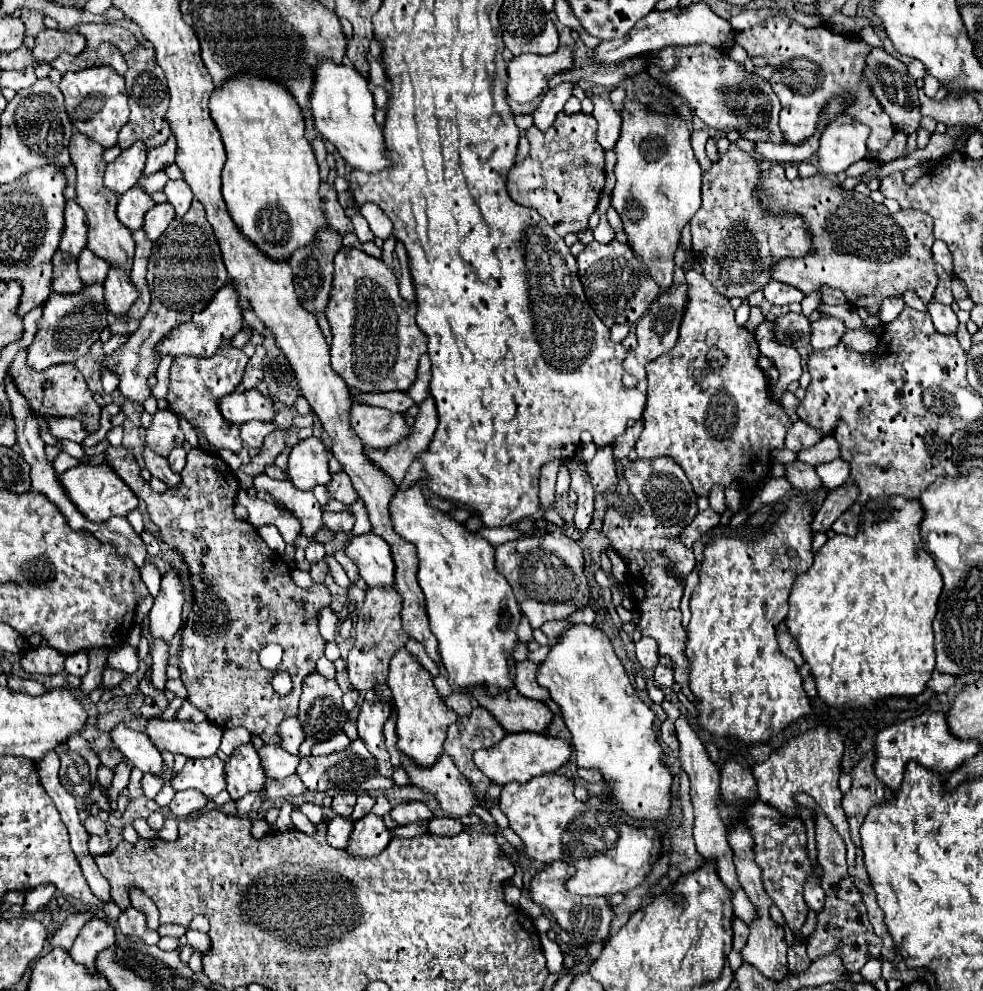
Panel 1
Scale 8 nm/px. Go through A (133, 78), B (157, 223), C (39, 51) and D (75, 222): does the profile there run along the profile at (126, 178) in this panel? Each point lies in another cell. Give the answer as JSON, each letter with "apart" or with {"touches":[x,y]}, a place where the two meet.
{"A":{"touches":[135,142]},"B":"apart","C":"apart","D":"apart"}

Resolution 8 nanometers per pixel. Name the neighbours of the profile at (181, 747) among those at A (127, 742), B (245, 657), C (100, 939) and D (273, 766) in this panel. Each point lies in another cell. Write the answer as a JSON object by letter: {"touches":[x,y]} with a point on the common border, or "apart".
{"A":{"touches":[152,743]},"B":{"touches":[215,724]},"C":"apart","D":"apart"}

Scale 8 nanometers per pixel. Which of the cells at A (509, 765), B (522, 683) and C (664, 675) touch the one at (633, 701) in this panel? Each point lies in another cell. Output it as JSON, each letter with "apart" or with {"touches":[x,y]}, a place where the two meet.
{"A":{"touches":[572,750]},"B":{"touches":[539,683]},"C":"apart"}

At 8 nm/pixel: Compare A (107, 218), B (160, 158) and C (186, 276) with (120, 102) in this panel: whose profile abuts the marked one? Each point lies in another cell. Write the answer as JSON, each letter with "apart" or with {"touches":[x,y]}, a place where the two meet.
{"A":{"touches":[91,139]},"B":"apart","C":"apart"}

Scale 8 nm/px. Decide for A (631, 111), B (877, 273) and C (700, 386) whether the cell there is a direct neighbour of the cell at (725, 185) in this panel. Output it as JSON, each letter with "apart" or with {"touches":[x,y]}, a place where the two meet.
{"A":{"touches":[700,197]},"B":{"touches":[785,212]},"C":{"touches":[714,287]}}

